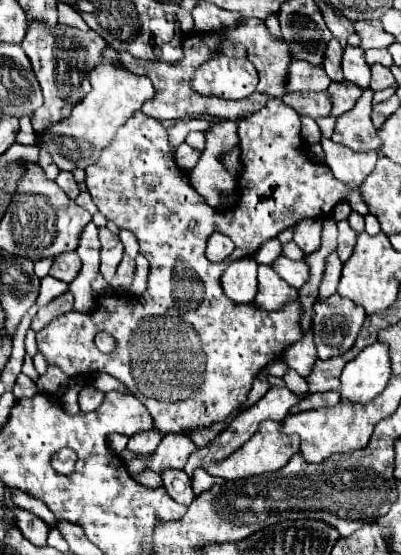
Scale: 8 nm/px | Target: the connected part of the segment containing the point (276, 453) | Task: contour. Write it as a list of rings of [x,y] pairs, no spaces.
[[[265,420],[261,424],[261,428],[255,432],[255,436],[251,436],[251,440],[247,444],[243,444],[237,452],[233,452],[225,460],[209,464],[205,468],[205,472],[209,472],[211,476],[225,478],[225,480],[239,480],[239,478],[249,478],[249,476],[275,472],[275,470],[283,468],[289,462],[289,458],[293,456],[293,448],[295,448],[295,454],[299,452],[299,436],[285,436],[285,434],[279,432],[279,426],[281,426],[279,422]]]

